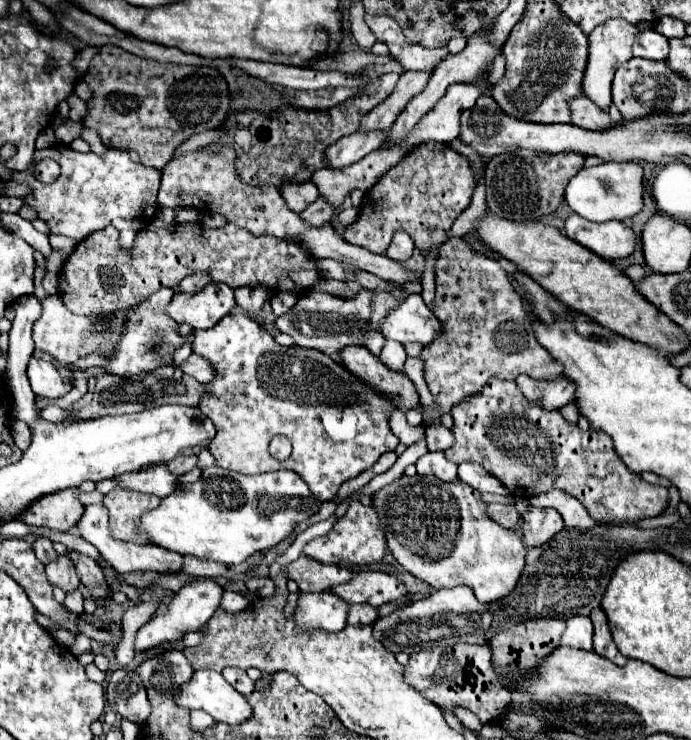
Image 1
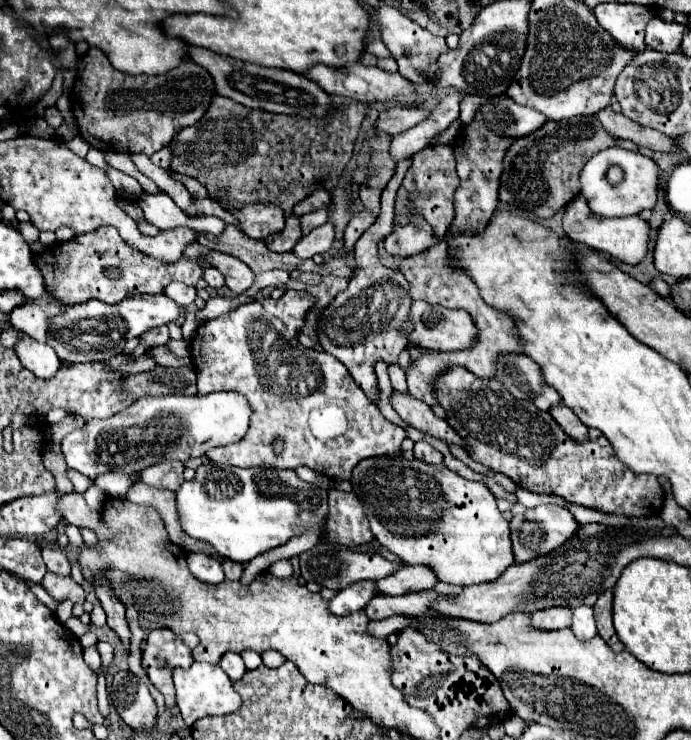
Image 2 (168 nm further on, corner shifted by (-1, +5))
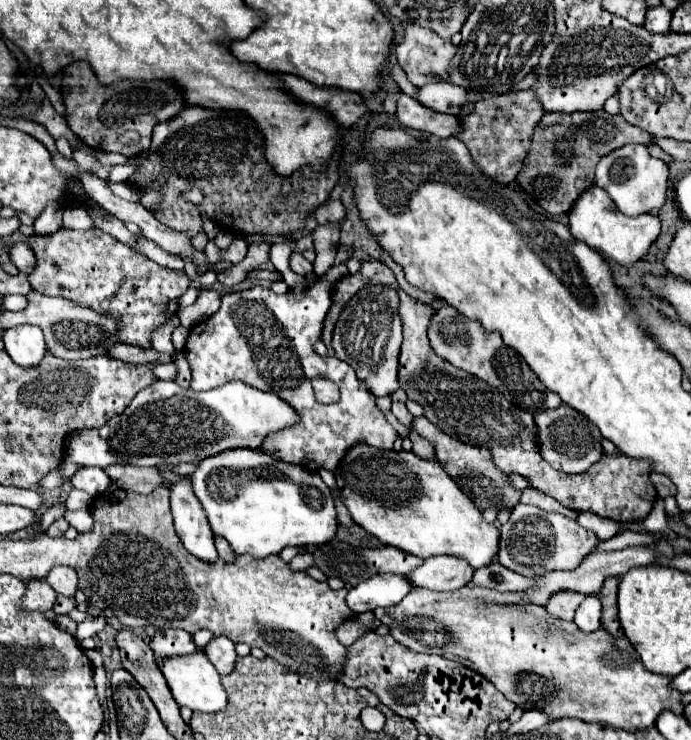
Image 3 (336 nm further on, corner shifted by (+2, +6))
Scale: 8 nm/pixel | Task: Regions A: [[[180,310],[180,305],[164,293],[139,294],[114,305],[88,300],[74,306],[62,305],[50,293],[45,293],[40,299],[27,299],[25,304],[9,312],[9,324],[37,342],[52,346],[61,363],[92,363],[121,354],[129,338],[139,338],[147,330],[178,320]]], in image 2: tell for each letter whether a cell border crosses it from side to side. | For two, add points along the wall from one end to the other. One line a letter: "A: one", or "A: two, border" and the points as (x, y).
A: two, border (62, 305), (60, 313), (48, 323), (47, 342)

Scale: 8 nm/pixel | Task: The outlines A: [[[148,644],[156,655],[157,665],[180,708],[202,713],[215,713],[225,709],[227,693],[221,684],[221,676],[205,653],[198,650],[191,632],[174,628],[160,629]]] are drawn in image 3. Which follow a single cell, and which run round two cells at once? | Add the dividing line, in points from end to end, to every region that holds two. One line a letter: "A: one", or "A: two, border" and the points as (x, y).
A: two, border (198, 650), (184, 655), (166, 656), (157, 659)

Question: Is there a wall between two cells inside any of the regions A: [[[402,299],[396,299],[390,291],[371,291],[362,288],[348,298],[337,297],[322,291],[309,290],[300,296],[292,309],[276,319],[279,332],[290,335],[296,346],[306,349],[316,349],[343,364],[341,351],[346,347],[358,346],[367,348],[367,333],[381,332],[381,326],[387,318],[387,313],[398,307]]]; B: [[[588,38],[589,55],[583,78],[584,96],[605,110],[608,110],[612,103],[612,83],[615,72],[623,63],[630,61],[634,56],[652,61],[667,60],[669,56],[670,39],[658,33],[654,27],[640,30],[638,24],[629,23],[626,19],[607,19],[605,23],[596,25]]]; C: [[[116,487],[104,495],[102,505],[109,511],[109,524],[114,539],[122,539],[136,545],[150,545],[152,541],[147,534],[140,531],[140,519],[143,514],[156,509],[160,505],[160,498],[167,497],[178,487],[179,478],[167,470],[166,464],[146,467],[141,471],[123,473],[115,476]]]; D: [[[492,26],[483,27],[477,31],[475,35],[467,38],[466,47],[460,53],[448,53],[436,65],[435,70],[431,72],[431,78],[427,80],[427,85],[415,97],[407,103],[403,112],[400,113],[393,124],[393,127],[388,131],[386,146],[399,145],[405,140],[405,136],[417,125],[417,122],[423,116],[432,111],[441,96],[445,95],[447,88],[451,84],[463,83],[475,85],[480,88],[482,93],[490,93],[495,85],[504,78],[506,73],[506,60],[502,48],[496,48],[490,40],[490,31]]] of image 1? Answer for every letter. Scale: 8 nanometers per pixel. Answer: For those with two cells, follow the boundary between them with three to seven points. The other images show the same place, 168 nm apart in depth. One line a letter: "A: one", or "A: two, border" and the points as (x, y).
A: one
B: two, border (640, 30), (632, 42), (631, 52), (633, 56)
C: two, border (116, 487), (150, 493), (159, 498)
D: one

